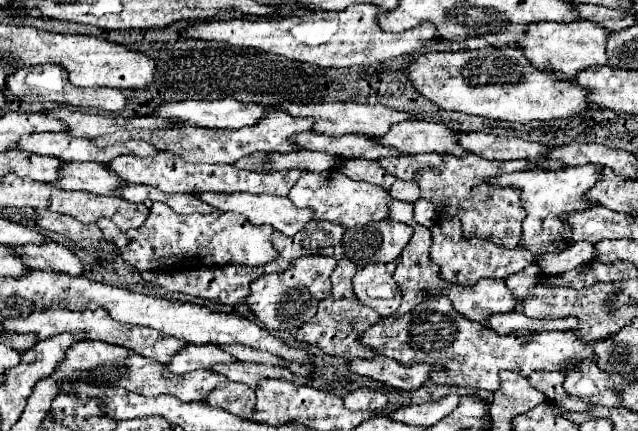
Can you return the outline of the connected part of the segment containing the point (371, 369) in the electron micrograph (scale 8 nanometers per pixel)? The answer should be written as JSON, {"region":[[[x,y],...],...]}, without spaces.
{"region":[[[374,356],[370,360],[352,358],[348,360],[348,370],[402,390],[416,390],[428,380],[428,364],[404,366],[396,364],[396,360],[388,360],[386,356]]]}

